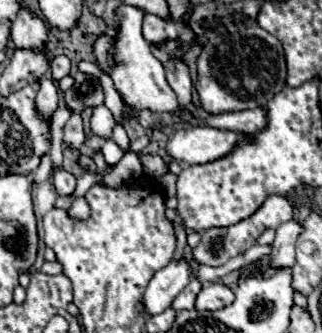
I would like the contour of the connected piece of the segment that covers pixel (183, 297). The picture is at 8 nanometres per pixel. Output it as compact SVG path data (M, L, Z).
M193 277L193 281L175 297L175 301L173 301L173 309L175 311L181 311L181 309L193 309L195 307L195 297L197 297L197 293L201 291L201 281L197 279L197 277Z

